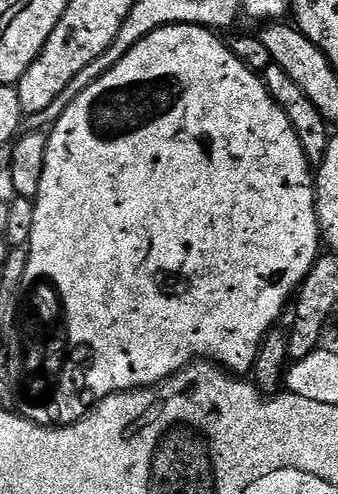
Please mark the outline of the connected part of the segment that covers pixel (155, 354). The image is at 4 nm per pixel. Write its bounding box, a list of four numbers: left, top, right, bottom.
[24,24,322,396]

